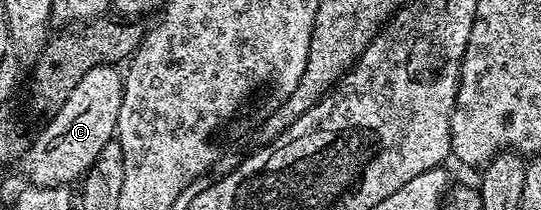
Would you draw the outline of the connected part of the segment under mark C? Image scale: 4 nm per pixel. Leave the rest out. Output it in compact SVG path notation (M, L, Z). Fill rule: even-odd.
M99 65L84 74L78 85L71 90L61 109L48 117L47 125L33 140L33 145L23 152L19 167L29 175L28 183L34 188L59 188L72 185L72 180L80 181L89 168L99 158L103 146L114 139L119 116L119 102L123 98L123 76L114 65Z

